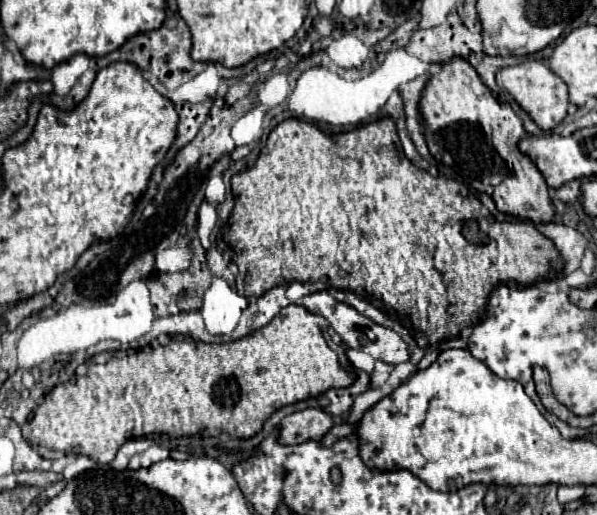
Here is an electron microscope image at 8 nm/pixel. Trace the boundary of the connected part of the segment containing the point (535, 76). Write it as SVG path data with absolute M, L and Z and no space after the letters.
M527 60L517 66L507 66L499 72L499 80L503 88L515 98L515 102L535 120L535 124L543 130L553 130L567 114L569 96L565 82L543 62L539 60Z

